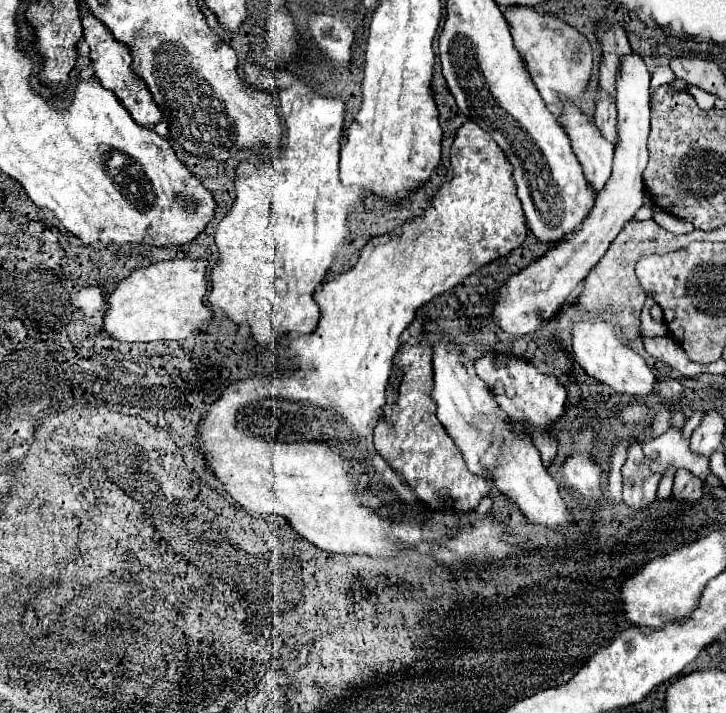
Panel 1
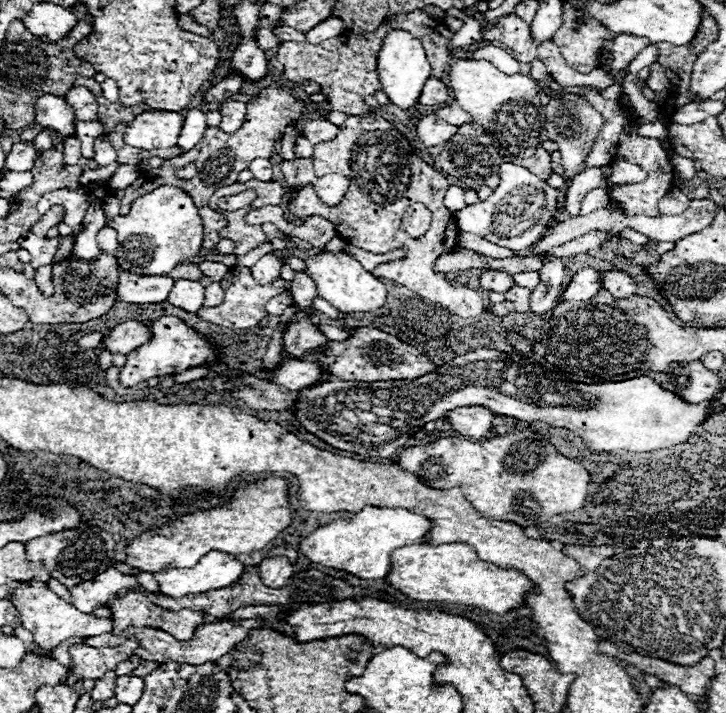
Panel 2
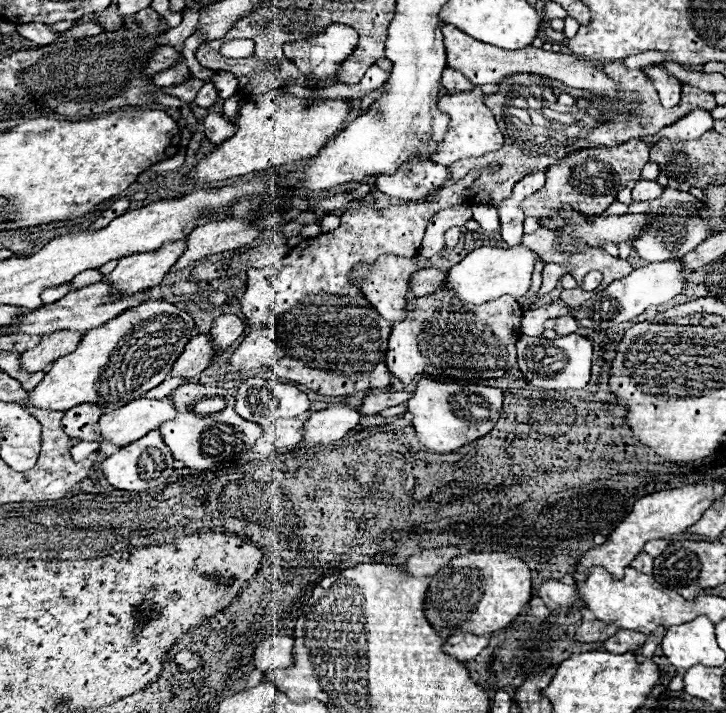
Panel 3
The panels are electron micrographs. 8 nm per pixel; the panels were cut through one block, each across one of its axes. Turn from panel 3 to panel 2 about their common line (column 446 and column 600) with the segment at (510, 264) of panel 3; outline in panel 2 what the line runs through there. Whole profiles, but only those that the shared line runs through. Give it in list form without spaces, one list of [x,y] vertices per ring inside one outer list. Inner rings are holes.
[[[582,268],[574,274],[572,282],[568,284],[568,288],[564,290],[562,298],[564,300],[590,300],[598,294],[598,290],[602,290],[602,278],[600,272],[594,268]]]

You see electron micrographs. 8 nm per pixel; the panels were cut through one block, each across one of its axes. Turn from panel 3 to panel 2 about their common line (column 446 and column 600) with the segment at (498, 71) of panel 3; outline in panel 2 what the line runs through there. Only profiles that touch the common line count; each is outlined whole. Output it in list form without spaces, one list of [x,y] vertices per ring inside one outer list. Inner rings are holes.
[[[564,2],[564,26],[560,26],[552,40],[560,48],[560,54],[568,66],[572,66],[576,72],[590,72],[600,66],[600,54],[604,46],[614,40],[614,34],[596,20],[588,20],[576,32],[574,22],[574,6]]]

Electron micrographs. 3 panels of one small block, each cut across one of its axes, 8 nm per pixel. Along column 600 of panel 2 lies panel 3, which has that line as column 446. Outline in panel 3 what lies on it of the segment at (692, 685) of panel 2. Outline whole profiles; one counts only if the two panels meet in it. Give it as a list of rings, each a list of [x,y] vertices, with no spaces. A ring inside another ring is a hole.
[[[456,634],[444,642],[444,652],[460,662],[466,662],[466,660],[472,660],[474,656],[478,656],[486,646],[488,646],[488,640],[484,636]]]

